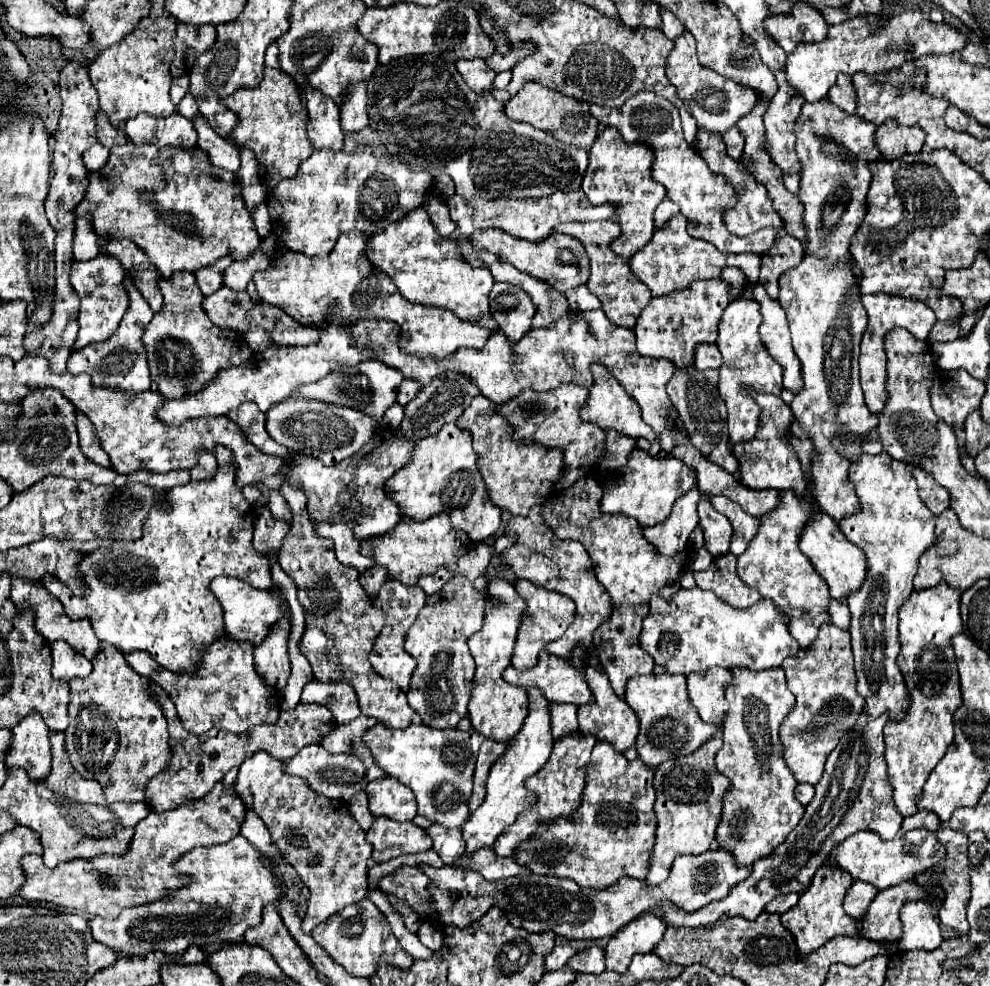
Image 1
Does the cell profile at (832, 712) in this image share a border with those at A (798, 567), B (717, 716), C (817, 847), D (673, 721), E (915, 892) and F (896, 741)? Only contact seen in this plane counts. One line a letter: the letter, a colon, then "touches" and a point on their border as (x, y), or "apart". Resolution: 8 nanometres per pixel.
A: touches (815, 637)
B: apart
C: touches (836, 745)
D: apart
E: apart
F: apart

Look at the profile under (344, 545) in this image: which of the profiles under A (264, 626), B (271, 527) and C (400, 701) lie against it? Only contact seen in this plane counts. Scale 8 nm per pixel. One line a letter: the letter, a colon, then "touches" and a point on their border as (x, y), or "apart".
A: apart
B: apart
C: touches (334, 550)

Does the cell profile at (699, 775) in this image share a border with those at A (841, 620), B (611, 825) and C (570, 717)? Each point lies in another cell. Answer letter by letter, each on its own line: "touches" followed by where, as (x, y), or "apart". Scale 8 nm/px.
A: apart
B: touches (655, 823)
C: apart

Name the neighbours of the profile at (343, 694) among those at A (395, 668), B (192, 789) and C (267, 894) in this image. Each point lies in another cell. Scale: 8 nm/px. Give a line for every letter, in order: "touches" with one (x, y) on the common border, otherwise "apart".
A: apart
B: touches (322, 705)
C: apart

